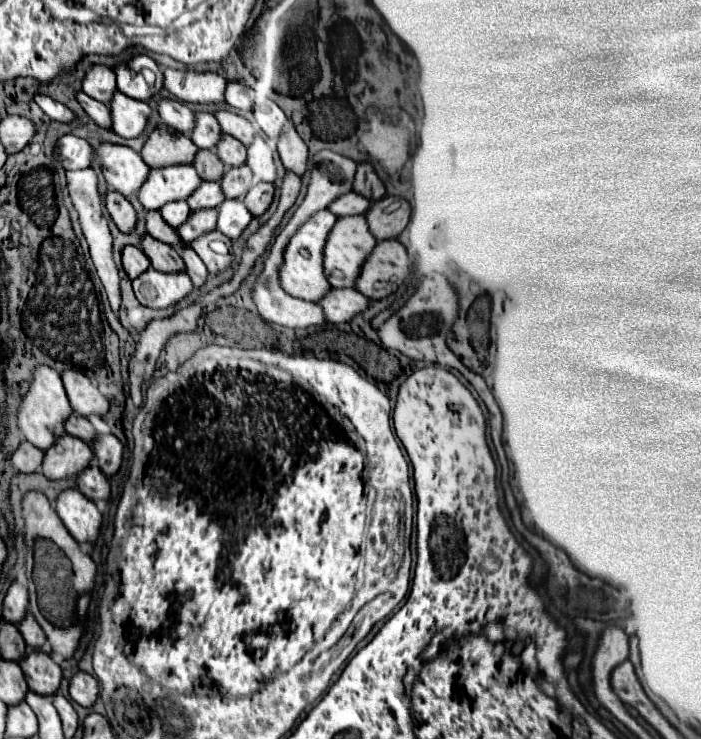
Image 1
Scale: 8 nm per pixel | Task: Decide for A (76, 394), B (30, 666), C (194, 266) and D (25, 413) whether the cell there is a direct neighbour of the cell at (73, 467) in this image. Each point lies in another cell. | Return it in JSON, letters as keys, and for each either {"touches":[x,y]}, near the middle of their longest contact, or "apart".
{"A":"apart","B":"apart","C":"apart","D":{"touches":[54,441]}}

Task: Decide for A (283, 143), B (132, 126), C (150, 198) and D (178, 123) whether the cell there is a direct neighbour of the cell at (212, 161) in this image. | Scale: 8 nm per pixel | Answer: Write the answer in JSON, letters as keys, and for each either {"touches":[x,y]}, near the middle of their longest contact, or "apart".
{"A":"apart","B":"apart","C":{"touches":[196,171]},"D":"apart"}

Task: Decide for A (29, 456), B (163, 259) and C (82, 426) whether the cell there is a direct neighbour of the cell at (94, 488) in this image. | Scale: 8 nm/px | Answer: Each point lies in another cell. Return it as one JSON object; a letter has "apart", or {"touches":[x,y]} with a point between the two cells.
{"A":"apart","B":"apart","C":"apart"}

